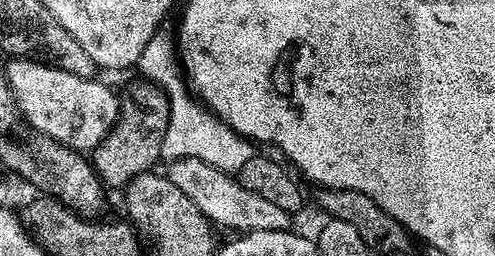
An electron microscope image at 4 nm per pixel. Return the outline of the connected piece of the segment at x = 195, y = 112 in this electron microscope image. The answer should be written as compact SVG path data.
M158 31L145 44L145 50L139 62L140 69L147 76L144 78L150 82L164 83L168 86L169 122L164 125L165 138L161 148L162 158L203 159L203 163L211 163L211 167L219 167L225 173L235 175L241 170L243 163L247 163L247 159L251 159L255 155L254 142L242 137L220 117L216 117L211 110L206 109L204 104L184 84L182 84L183 86L177 85L183 81L183 77L179 72L179 57L175 52L175 41L170 34L168 37L165 31Z

